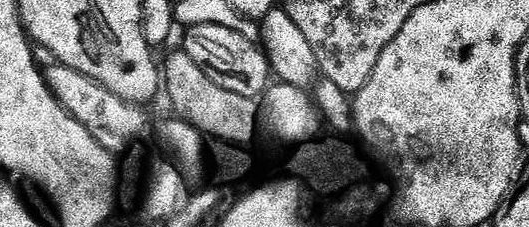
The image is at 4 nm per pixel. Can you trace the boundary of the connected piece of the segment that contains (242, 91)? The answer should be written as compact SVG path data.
M209 24L192 26L184 34L187 35L183 38L182 49L192 58L193 63L201 68L205 76L221 88L254 100L268 89L273 75L267 56L256 43L247 40L241 32L219 27L217 24Z

